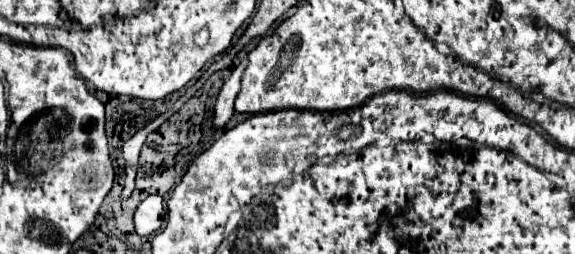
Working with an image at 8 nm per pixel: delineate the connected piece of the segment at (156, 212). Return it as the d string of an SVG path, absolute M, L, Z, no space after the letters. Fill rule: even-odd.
M151 195L135 211L135 231L137 235L153 235L163 225L163 199L161 195Z

